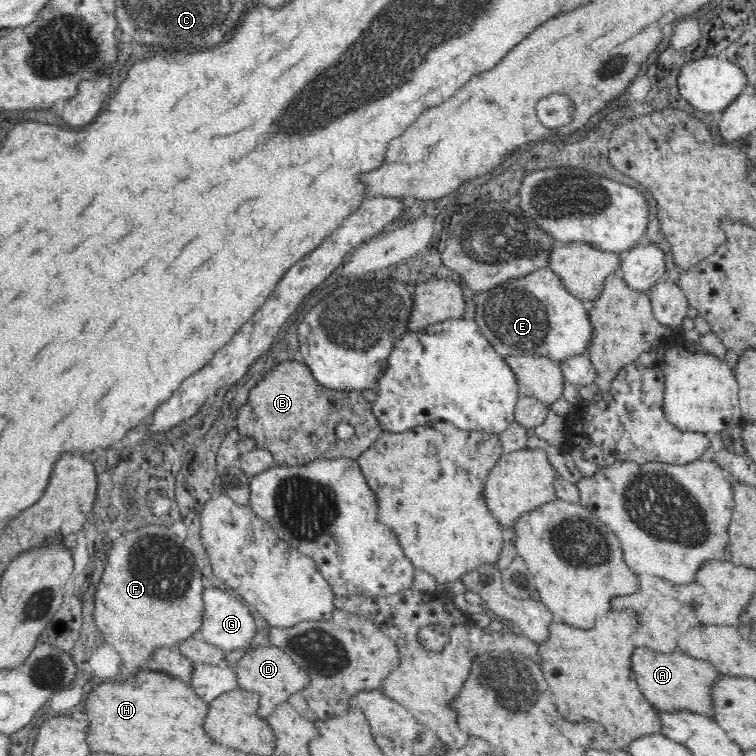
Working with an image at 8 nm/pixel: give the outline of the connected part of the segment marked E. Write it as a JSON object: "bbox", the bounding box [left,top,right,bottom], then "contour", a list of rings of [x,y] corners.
{"bbox":[473,279,550,358],"contour":[[[512,279],[480,293],[473,320],[498,355],[504,358],[529,354],[548,357],[548,350],[544,346],[544,338],[550,328],[546,304],[540,302],[532,292],[518,286],[514,288]]]}

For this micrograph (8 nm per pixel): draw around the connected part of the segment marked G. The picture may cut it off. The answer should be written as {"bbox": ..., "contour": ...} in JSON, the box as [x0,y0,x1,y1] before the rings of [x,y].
{"bbox":[200,586,256,653],"contour":[[[216,586],[205,587],[202,592],[205,605],[202,624],[200,624],[200,633],[204,639],[212,645],[223,649],[225,653],[236,649],[248,648],[256,632],[254,617],[244,602],[229,590],[224,592],[223,588]]]}

